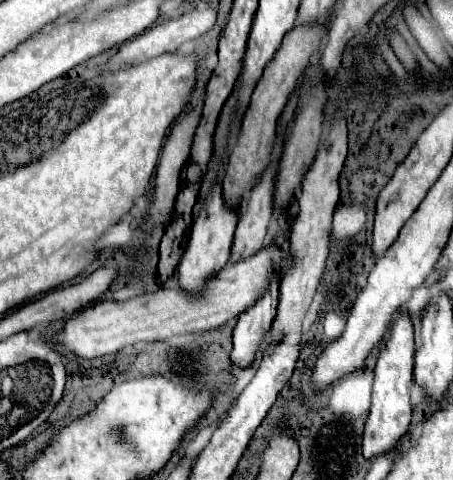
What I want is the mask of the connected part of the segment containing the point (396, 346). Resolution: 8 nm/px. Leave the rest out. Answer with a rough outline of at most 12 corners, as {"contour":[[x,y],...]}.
{"contour":[[403,309],[379,353],[363,457],[391,451],[411,423],[413,325]]}

